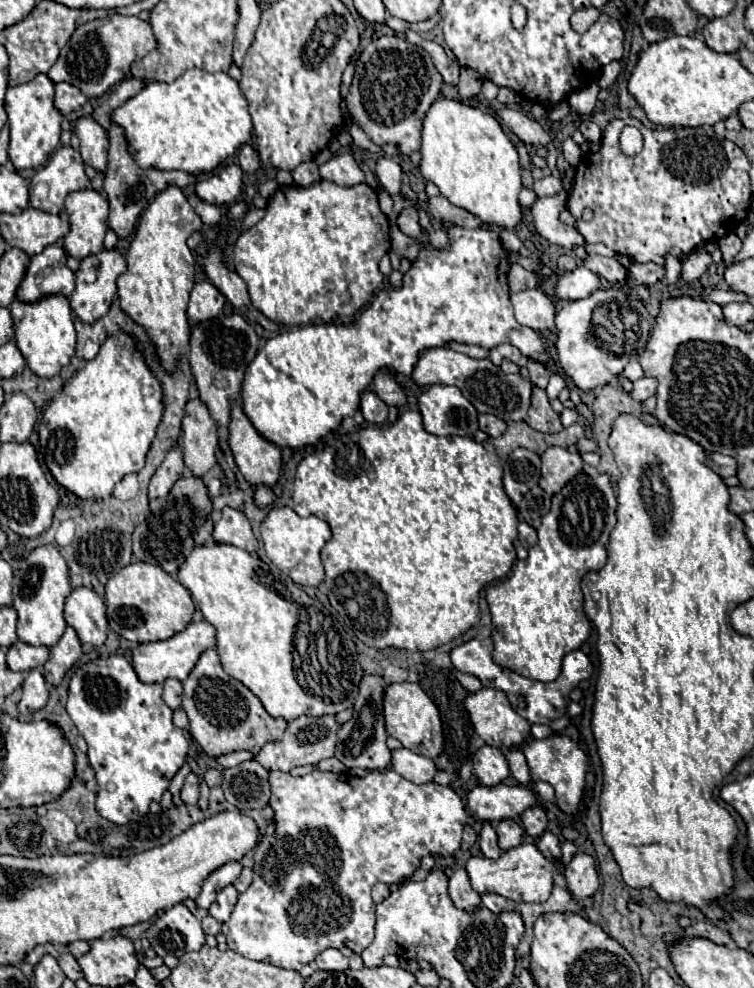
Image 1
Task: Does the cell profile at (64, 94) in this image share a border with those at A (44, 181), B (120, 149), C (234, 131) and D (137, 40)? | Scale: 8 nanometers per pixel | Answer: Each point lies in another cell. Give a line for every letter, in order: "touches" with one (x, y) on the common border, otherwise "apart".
A: apart
B: apart
C: apart
D: touches (74, 86)

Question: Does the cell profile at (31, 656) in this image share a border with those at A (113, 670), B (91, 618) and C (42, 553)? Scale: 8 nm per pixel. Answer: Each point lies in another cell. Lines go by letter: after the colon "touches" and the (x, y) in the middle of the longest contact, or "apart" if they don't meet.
A: apart
B: apart
C: touches (33, 644)

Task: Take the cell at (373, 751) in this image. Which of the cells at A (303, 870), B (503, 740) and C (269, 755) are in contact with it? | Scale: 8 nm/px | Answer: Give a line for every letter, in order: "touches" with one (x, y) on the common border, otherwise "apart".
A: touches (379, 770)
B: apart
C: touches (336, 740)

